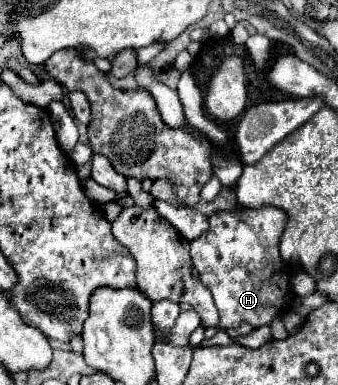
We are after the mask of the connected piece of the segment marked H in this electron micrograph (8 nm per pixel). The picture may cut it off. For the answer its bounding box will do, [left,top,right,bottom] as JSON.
[190,207,294,329]

